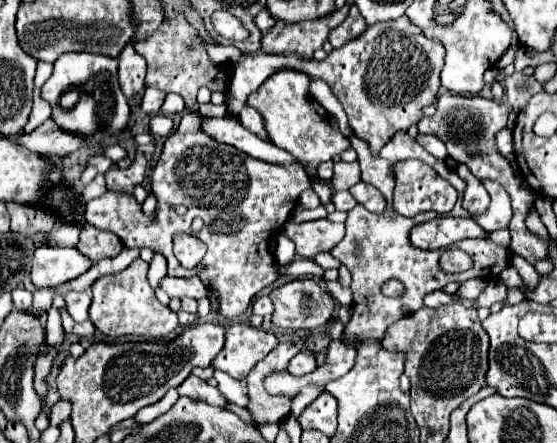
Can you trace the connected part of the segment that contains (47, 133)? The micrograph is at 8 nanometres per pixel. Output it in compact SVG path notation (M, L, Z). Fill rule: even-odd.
M46 120L30 134L20 134L18 144L26 146L30 152L50 156L50 158L64 158L82 146L82 138L70 138L70 134L62 134L54 122Z

